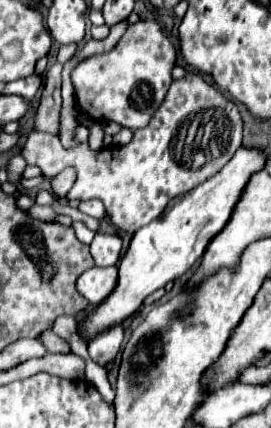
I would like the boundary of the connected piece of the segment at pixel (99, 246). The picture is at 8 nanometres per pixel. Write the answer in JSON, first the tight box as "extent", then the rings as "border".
{"extent":[91,234,121,266],"border":[[[95,234],[95,240],[91,242],[91,256],[97,266],[115,266],[121,256],[121,238],[113,234]]]}

